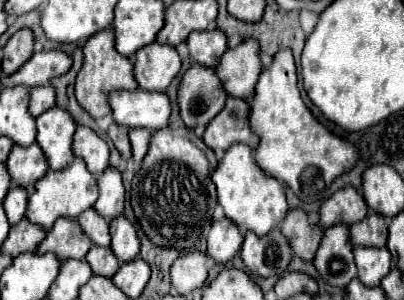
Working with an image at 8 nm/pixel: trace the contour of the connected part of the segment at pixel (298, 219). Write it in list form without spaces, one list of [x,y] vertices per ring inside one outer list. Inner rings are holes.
[[[301,209],[289,211],[283,221],[281,231],[287,237],[293,255],[301,257],[303,261],[313,261],[315,251],[323,237],[323,229],[319,225],[309,223],[305,211],[301,211]]]

